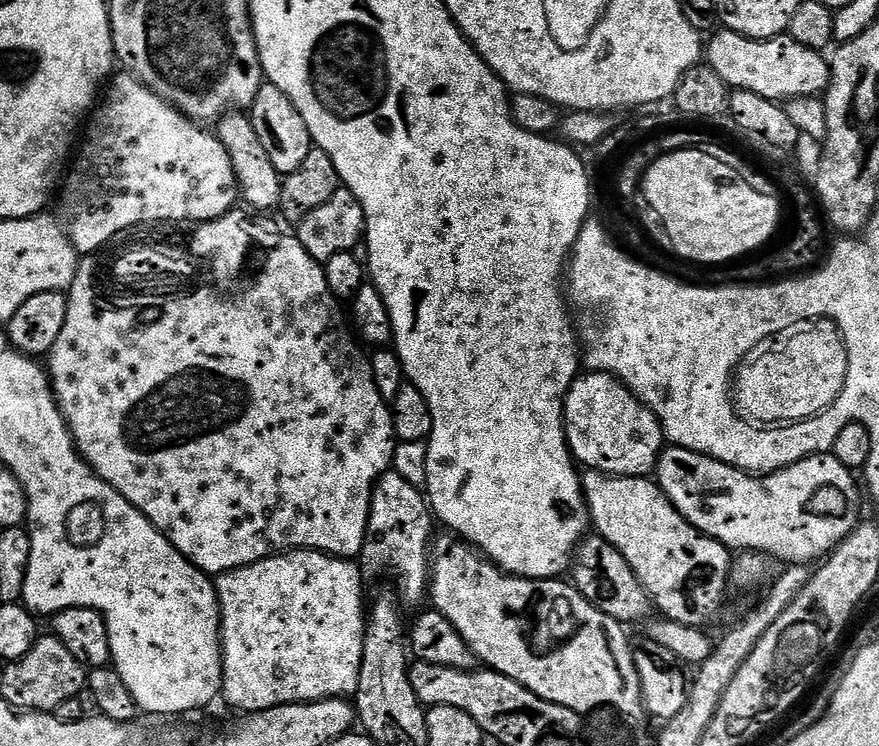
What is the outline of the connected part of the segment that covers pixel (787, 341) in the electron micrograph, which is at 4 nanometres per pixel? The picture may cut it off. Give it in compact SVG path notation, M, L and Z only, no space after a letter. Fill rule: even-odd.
M792 322L768 334L766 356L746 368L738 382L736 408L744 418L744 428L750 420L774 420L778 426L802 426L806 414L812 416L830 411L830 406L834 406L842 394L848 373L848 347L844 345L840 331L832 330L832 327L826 322Z

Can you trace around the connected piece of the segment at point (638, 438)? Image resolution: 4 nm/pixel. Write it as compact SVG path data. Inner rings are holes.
M607 374L584 375L573 380L562 397L562 440L571 459L577 465L585 464L585 469L606 476L643 477L647 473L644 471L653 467L658 455L657 433L654 428L652 433L645 409L613 377Z

